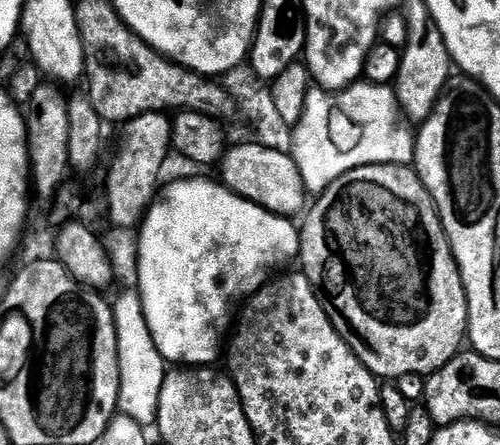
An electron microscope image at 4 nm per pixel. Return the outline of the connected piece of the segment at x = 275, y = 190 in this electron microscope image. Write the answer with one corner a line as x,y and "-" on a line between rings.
260,143
237,146
234,144
220,160
219,169
221,169
222,177
220,180
226,189
232,189
240,197
253,201
259,207
277,214
278,217
293,219
296,218
296,213
301,215
306,212
305,180
301,178
296,161
288,153
272,150
271,147

